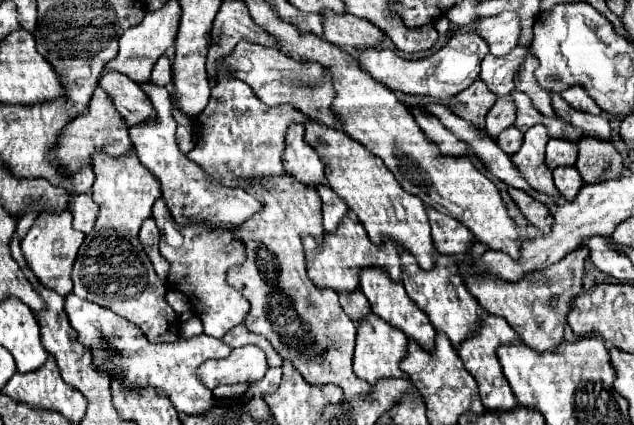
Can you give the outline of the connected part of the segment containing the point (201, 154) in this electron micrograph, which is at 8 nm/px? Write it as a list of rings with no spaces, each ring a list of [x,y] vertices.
[[[220,57],[218,79],[212,87],[210,101],[196,119],[198,143],[188,153],[190,161],[198,163],[212,179],[218,179],[226,187],[248,187],[256,181],[264,183],[266,179],[284,177],[282,153],[286,149],[286,131],[292,123],[306,125],[310,117],[292,105],[264,105],[244,81],[230,75]]]

